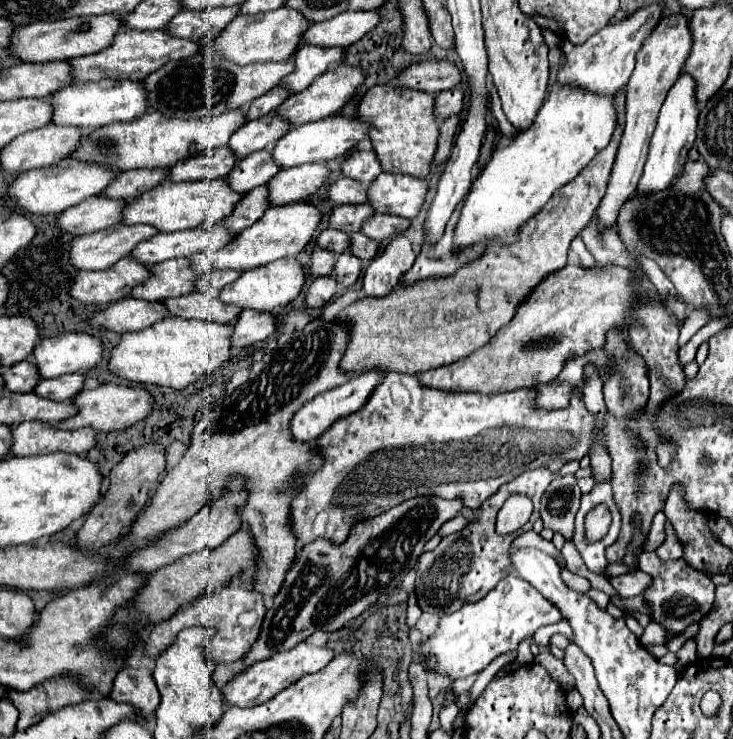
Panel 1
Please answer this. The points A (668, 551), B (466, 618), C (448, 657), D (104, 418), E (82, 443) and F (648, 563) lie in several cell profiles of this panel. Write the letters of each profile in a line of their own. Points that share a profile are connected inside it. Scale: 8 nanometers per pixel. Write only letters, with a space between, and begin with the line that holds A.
A
B C
D
E
F

